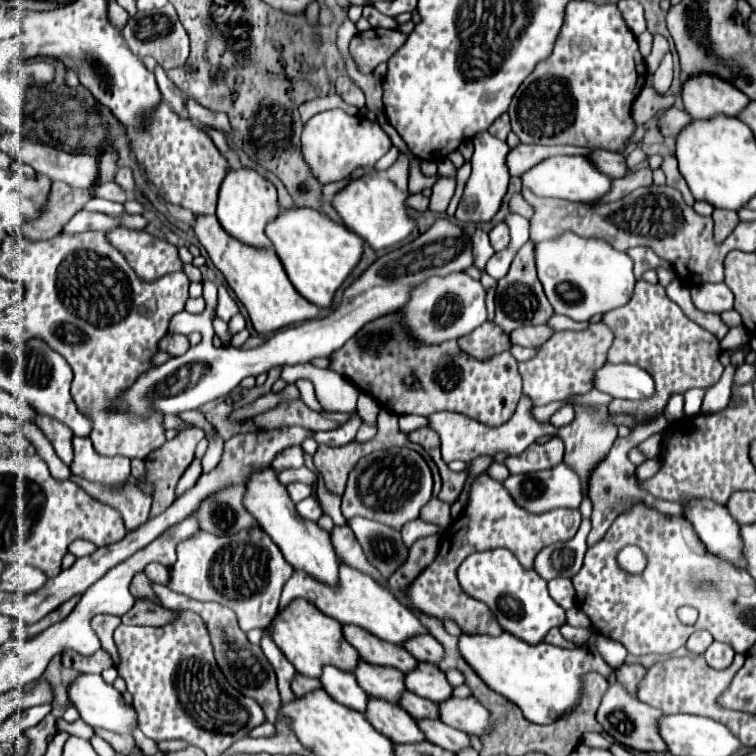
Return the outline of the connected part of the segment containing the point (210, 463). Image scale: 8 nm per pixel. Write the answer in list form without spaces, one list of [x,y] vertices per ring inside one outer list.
[[[216,437],[214,441],[210,439],[210,447],[208,447],[206,455],[204,455],[201,460],[203,473],[209,473],[216,467],[216,465],[218,465],[221,460],[223,448],[224,440],[222,437]]]

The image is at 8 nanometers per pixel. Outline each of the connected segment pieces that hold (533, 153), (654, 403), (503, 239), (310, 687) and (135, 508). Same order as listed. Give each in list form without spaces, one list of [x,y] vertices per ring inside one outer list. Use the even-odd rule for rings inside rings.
[[[518,145],[512,149],[508,157],[510,165],[510,175],[522,175],[528,169],[532,169],[536,163],[544,161],[546,157],[554,155],[588,155],[594,149],[584,149],[584,147],[572,147],[572,145],[562,145],[562,147],[540,147],[540,145]]]
[[[638,281],[632,299],[626,305],[606,313],[604,319],[606,325],[610,325],[610,329],[614,331],[614,345],[608,351],[608,361],[638,365],[644,371],[648,371],[656,383],[656,397],[652,397],[650,401],[638,403],[614,399],[608,405],[612,415],[628,413],[634,415],[634,419],[638,417],[638,421],[640,419],[646,421],[648,417],[662,413],[672,393],[686,393],[688,389],[694,387],[710,387],[720,379],[724,371],[724,365],[718,361],[720,355],[718,339],[710,331],[688,319],[684,311],[674,301],[668,299],[662,285]],[[632,305],[638,307],[634,307],[632,311]]]
[[[498,223],[492,231],[490,231],[490,243],[496,251],[500,251],[502,247],[508,245],[508,239],[510,239],[510,233],[508,233],[508,227],[504,223]]]
[[[300,673],[292,679],[292,691],[298,693],[298,697],[304,697],[316,689],[322,689],[320,679],[310,679],[310,677],[302,677]]]
[[[74,474],[70,479],[78,484],[90,496],[110,507],[114,507],[122,519],[128,531],[136,529],[140,521],[147,521],[152,505],[152,498],[143,494],[134,484],[126,483],[120,491],[110,491],[103,485],[86,481]]]

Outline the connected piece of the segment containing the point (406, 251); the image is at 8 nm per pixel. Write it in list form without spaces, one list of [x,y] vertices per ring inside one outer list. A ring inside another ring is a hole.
[[[438,219],[426,233],[422,233],[418,239],[414,239],[412,243],[406,243],[402,245],[400,249],[388,253],[388,255],[382,255],[378,257],[370,267],[368,271],[362,273],[360,279],[356,279],[346,291],[344,291],[344,299],[342,303],[338,305],[338,309],[334,313],[330,313],[328,317],[324,319],[314,319],[314,321],[306,321],[306,323],[300,323],[296,327],[290,327],[286,331],[278,331],[272,339],[268,339],[264,345],[256,347],[256,349],[236,349],[236,347],[220,347],[216,349],[212,345],[212,337],[210,335],[204,335],[202,341],[194,347],[190,347],[184,355],[180,357],[172,357],[168,359],[164,365],[160,367],[154,367],[154,369],[148,369],[146,373],[142,373],[128,389],[124,389],[120,393],[118,399],[112,401],[112,405],[108,407],[110,413],[128,413],[130,417],[138,417],[142,421],[146,421],[152,413],[158,413],[158,415],[180,415],[182,411],[190,411],[190,409],[200,409],[204,403],[208,401],[214,401],[218,397],[226,397],[230,391],[234,391],[240,381],[244,377],[258,377],[260,373],[266,373],[268,369],[272,367],[278,367],[278,365],[296,365],[296,363],[306,363],[314,357],[328,357],[334,349],[340,349],[358,329],[362,329],[362,325],[366,325],[368,321],[374,321],[378,315],[384,315],[384,313],[392,313],[392,311],[398,311],[402,309],[408,299],[410,299],[410,293],[414,287],[418,287],[420,283],[424,283],[424,279],[430,279],[434,275],[438,277],[446,277],[450,273],[456,273],[456,271],[466,271],[468,267],[474,265],[474,253],[472,253],[472,239],[462,231],[460,225],[456,225],[454,221],[450,219]]]

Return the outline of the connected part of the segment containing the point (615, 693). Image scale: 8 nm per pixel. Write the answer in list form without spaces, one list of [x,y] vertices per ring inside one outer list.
[[[618,681],[610,685],[606,691],[606,697],[602,699],[602,705],[598,707],[598,723],[604,727],[608,735],[612,735],[618,743],[626,745],[628,749],[634,751],[644,751],[644,753],[668,753],[666,741],[662,741],[660,735],[660,719],[664,713],[644,701],[638,701],[634,695],[630,695]]]

